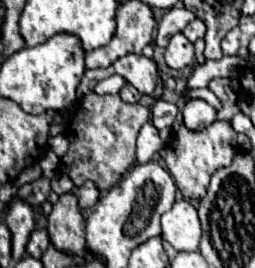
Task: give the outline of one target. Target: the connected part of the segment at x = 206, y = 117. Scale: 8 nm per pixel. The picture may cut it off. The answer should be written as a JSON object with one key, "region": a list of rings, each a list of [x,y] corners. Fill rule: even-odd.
{"region":[[[190,99],[186,107],[182,109],[184,115],[184,125],[192,131],[198,131],[202,127],[208,127],[216,119],[216,109],[206,103],[204,99]]]}

